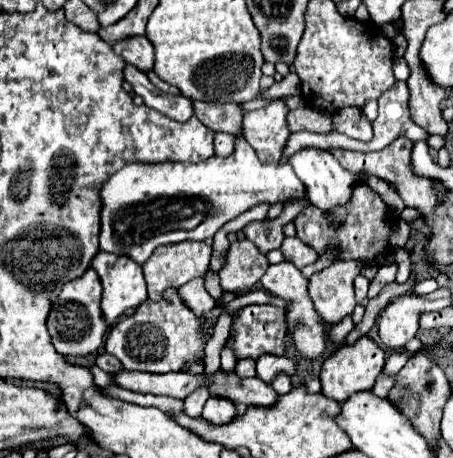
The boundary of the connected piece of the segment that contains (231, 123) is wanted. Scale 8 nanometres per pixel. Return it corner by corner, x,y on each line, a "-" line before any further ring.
195,101
195,117
203,121
207,127
215,125
215,131
229,131
235,135
241,133
241,109
235,103
201,103

